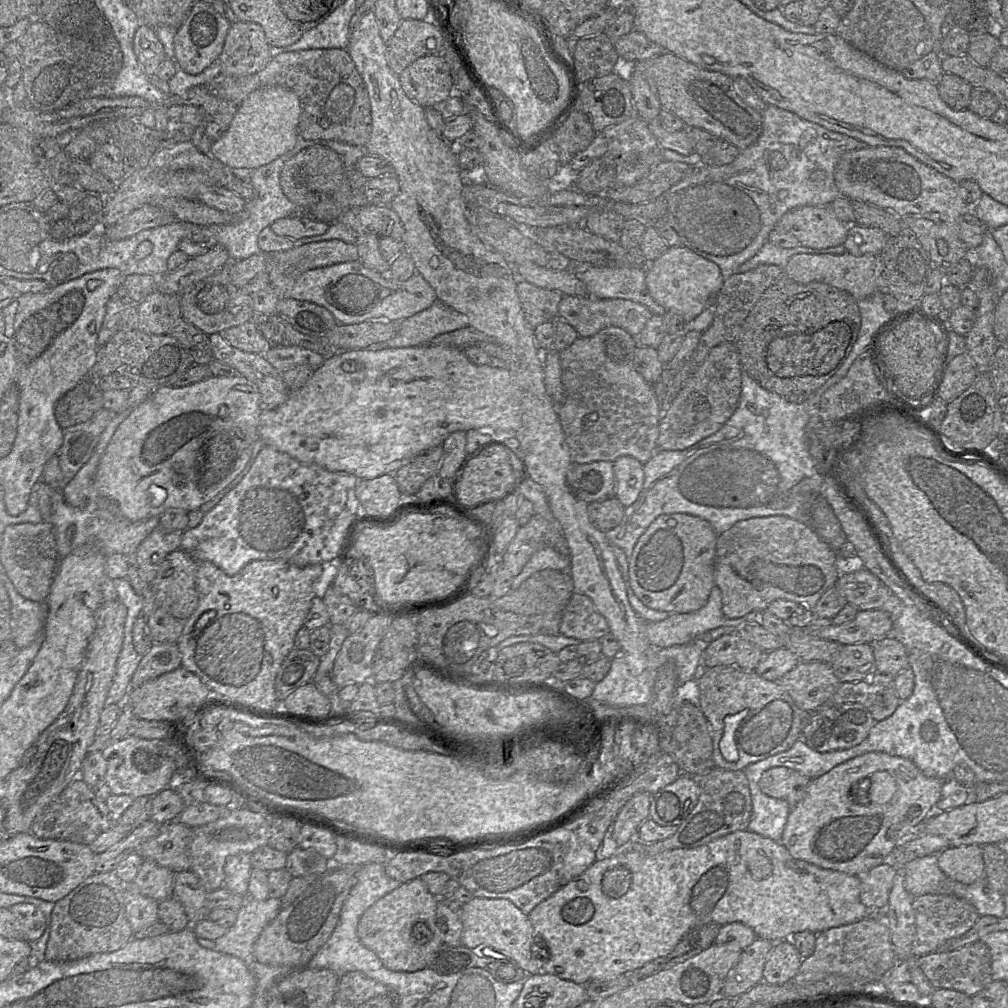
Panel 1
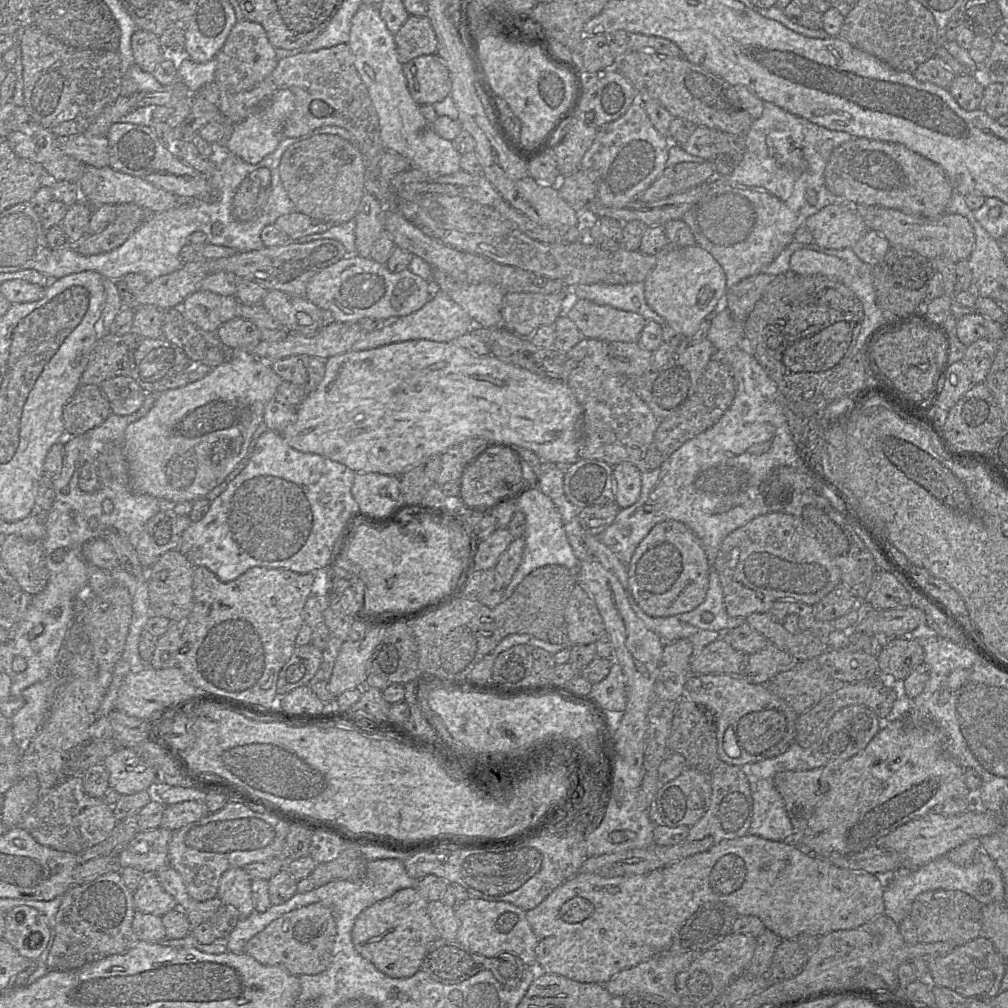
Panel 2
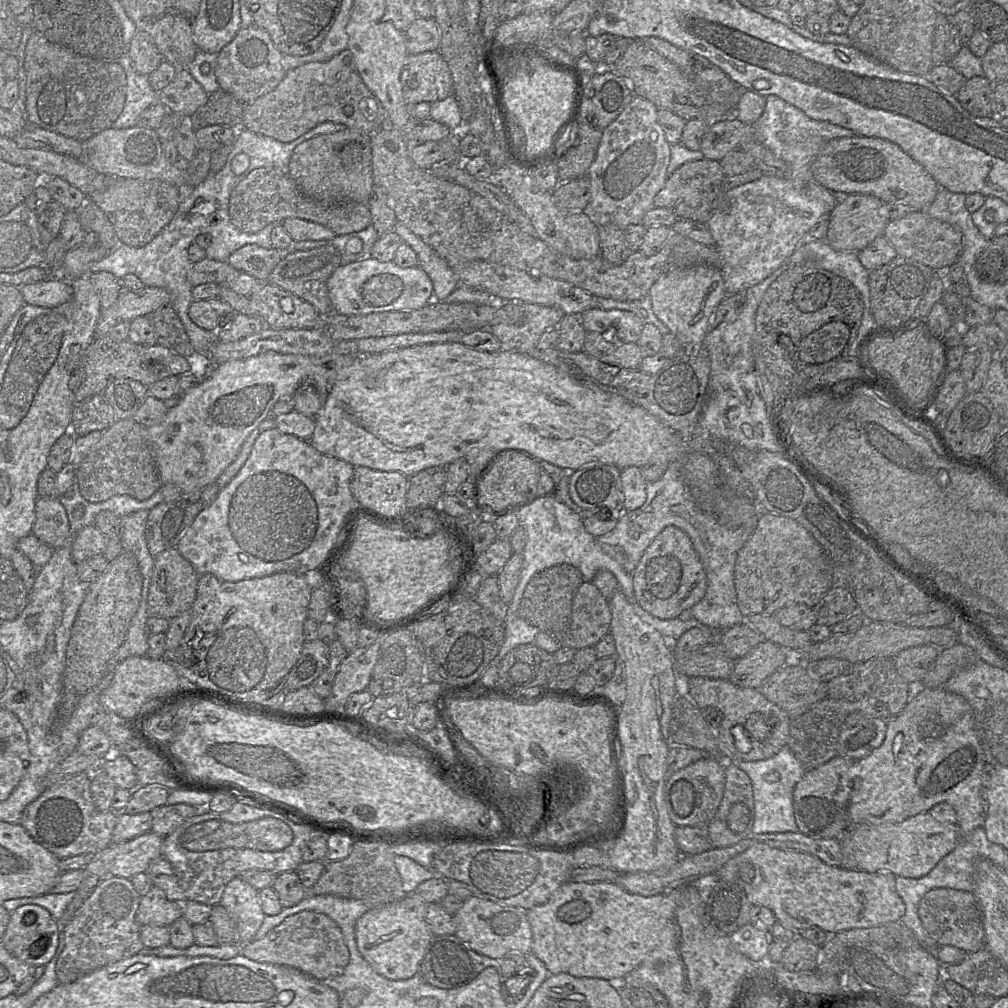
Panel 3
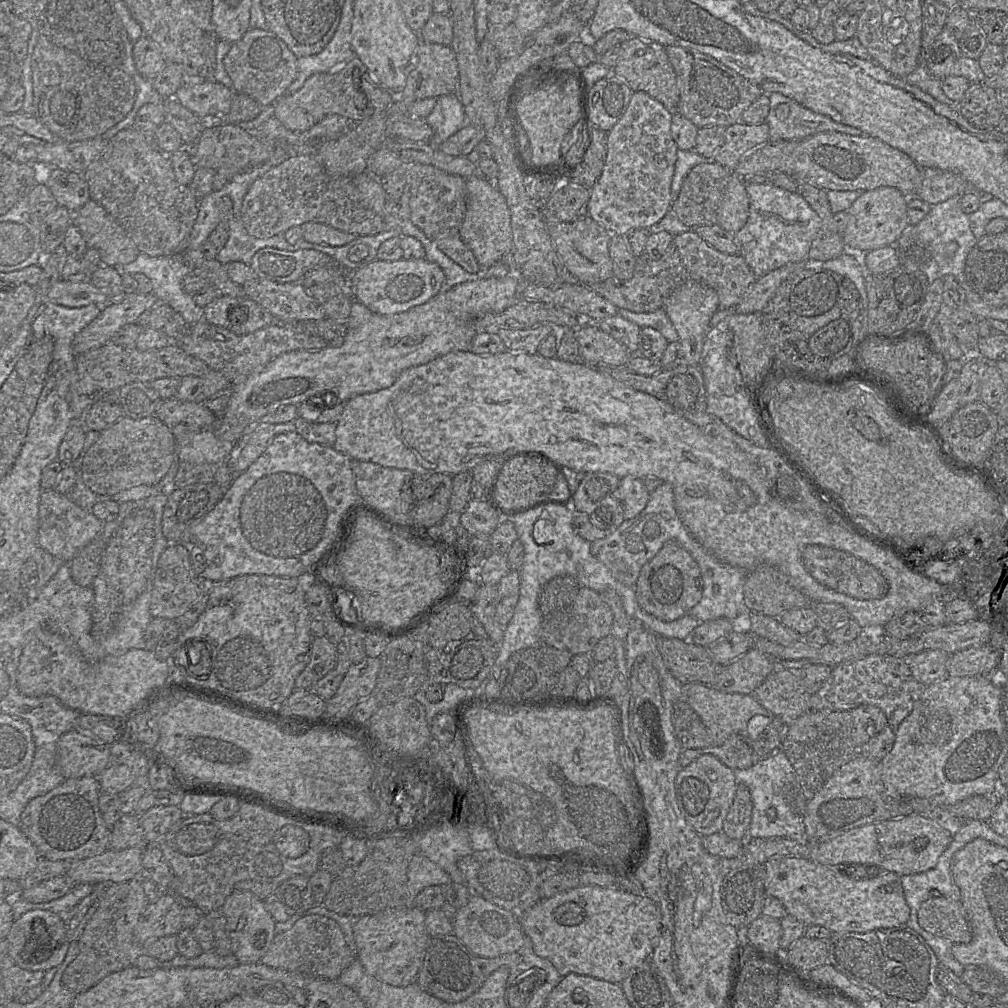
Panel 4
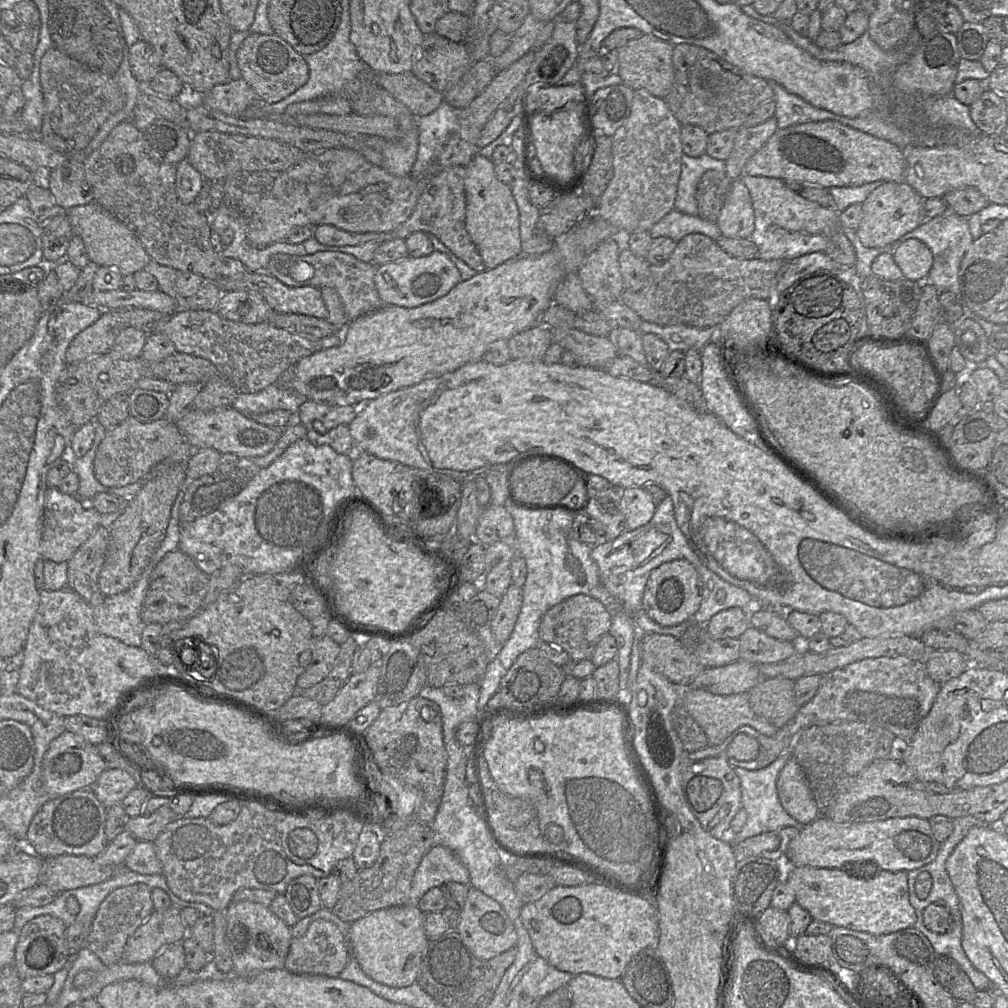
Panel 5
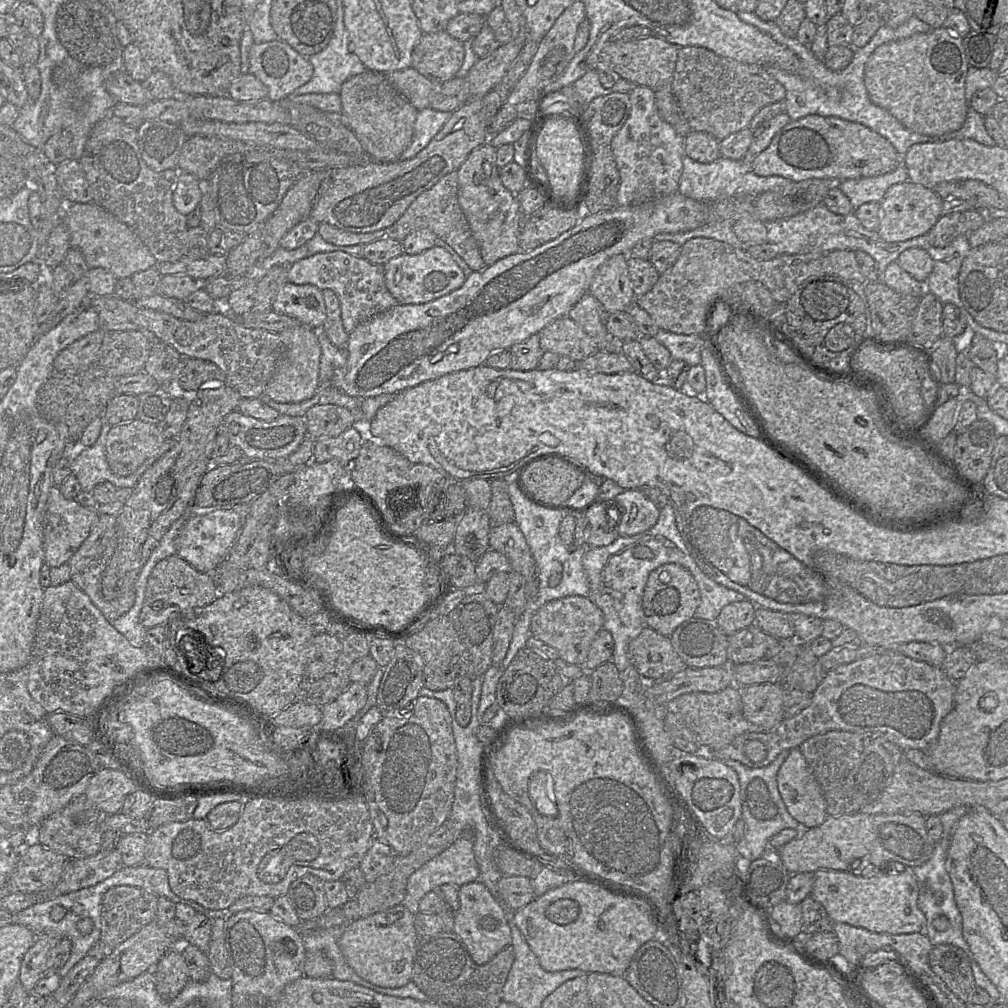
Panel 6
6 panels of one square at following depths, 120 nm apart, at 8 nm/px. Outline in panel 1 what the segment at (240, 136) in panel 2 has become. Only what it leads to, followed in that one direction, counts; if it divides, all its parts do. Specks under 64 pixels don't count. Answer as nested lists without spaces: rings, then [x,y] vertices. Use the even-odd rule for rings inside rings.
[[[279,85],[257,89],[243,100],[222,136],[212,142],[210,154],[228,168],[266,165],[296,145],[300,113],[299,98],[292,90]]]

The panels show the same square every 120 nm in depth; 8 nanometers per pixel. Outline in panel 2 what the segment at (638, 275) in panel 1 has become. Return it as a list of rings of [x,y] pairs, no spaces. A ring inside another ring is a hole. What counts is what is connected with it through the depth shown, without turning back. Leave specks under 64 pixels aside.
[[[644,282],[630,284],[580,284],[567,287],[573,299],[585,299],[600,305],[609,305],[623,311],[638,313],[646,321],[655,321],[663,327],[666,320],[652,310],[644,296]]]

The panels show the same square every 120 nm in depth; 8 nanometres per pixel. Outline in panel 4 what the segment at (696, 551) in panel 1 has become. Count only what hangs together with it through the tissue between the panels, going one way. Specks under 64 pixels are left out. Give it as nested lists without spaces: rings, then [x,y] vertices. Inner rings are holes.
[[[668,540],[658,553],[643,565],[634,589],[644,611],[668,622],[688,614],[700,601],[703,581],[700,568],[692,555],[675,540]]]

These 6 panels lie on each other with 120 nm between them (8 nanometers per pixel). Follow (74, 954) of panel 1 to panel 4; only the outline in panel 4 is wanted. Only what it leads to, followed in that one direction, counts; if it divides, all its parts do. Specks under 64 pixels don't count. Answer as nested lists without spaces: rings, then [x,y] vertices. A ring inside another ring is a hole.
[[[134,878],[113,883],[105,889],[97,910],[77,941],[78,955],[63,972],[62,982],[67,989],[76,994],[85,992],[109,974],[132,966],[142,954],[135,928],[149,901],[141,880]]]

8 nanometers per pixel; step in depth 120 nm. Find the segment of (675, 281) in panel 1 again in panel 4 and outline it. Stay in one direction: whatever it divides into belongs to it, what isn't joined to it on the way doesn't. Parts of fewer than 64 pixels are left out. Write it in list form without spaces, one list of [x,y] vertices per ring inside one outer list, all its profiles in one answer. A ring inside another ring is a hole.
[[[687,281],[669,296],[663,308],[678,333],[683,349],[683,360],[690,365],[699,365],[711,317],[719,309],[717,292],[700,282]]]

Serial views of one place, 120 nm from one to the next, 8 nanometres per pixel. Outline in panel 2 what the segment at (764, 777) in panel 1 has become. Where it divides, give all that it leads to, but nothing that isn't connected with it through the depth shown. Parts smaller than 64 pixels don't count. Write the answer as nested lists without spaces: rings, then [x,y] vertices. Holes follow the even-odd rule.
[[[830,760],[824,767],[808,771],[783,771],[775,775],[774,786],[783,798],[787,815],[797,833],[802,833],[807,827],[809,819],[829,791],[831,777],[842,763],[842,760]]]

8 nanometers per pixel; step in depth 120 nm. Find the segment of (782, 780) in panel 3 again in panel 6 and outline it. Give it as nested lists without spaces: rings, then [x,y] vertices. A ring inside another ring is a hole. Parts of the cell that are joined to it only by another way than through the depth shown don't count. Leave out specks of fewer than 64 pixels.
[[[790,750],[782,751],[769,765],[762,768],[750,768],[731,759],[720,760],[732,768],[739,777],[742,819],[745,822],[743,838],[735,844],[739,855],[747,862],[752,862],[762,857],[769,850],[769,840],[783,829],[796,829],[802,825],[788,812],[777,784],[777,774],[790,754]]]

